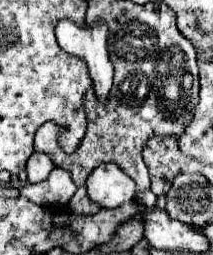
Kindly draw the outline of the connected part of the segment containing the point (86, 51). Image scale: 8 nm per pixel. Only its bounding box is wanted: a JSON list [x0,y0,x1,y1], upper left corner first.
[57,19,113,97]

